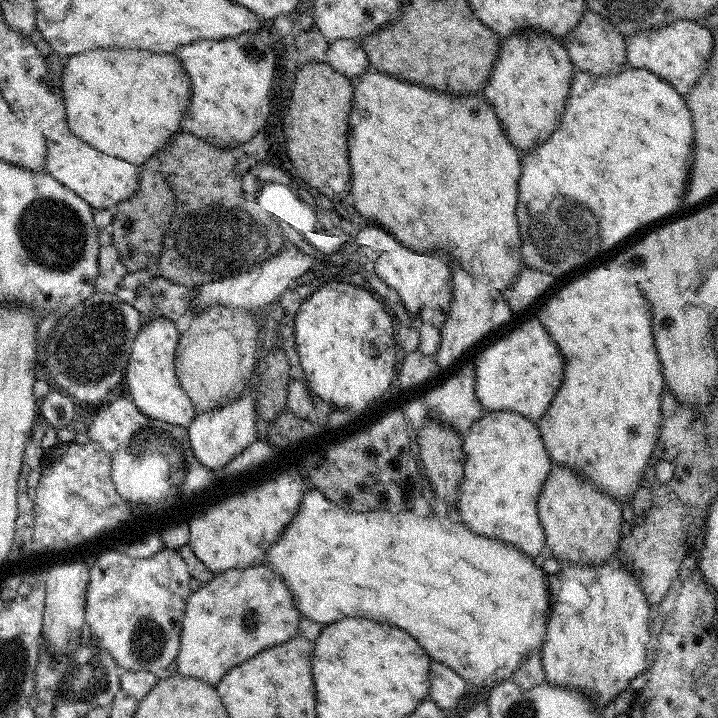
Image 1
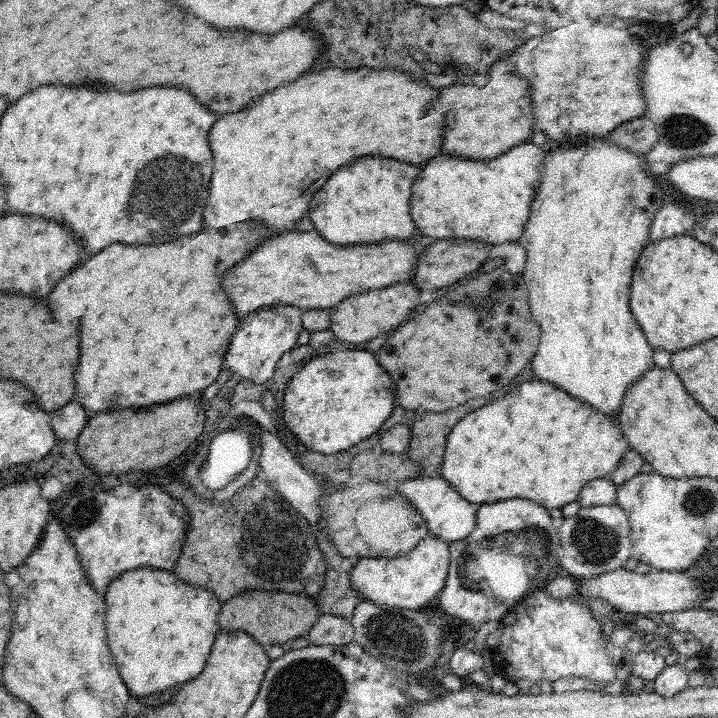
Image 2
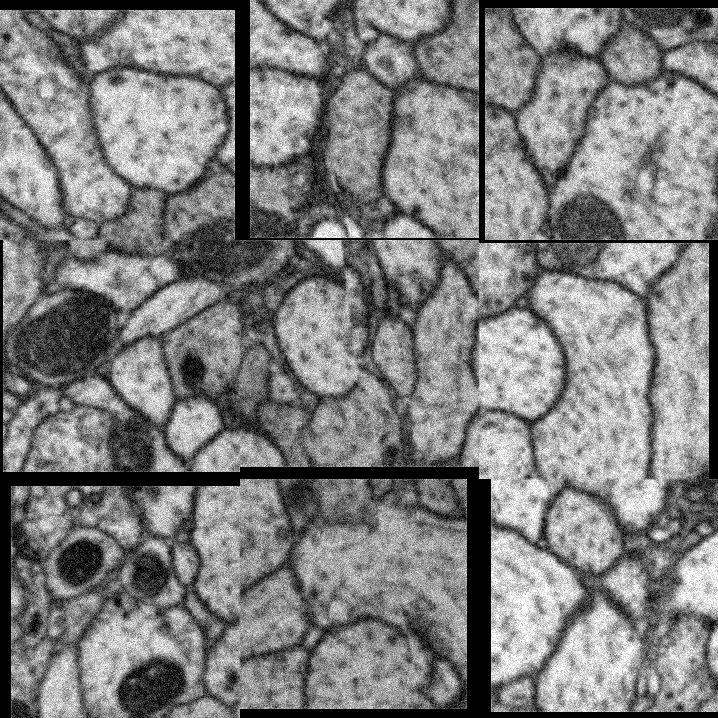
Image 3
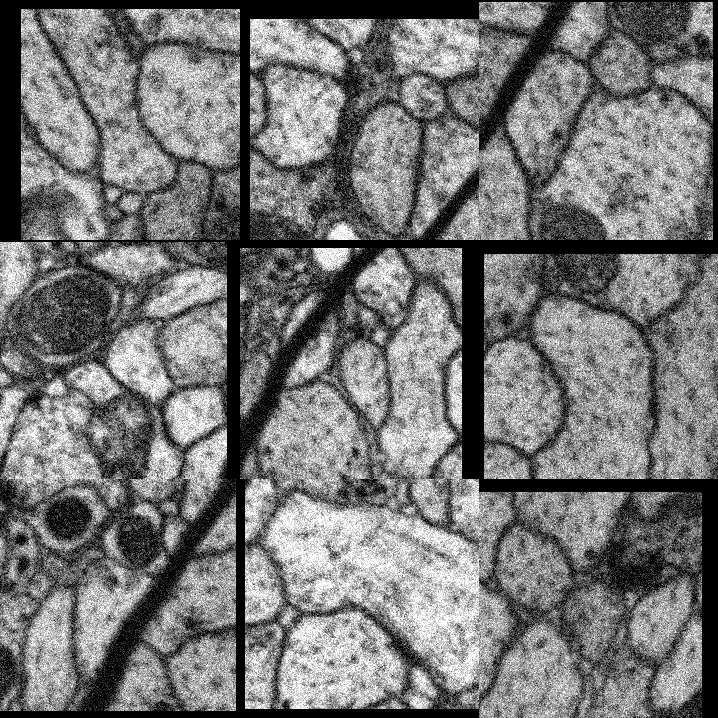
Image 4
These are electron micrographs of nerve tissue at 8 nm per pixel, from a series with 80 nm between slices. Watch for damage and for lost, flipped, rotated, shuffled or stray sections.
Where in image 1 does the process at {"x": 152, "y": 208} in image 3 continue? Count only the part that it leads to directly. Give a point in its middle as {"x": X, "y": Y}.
{"x": 138, "y": 227}

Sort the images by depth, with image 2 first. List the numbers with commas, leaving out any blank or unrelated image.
2, 1, 4, 3

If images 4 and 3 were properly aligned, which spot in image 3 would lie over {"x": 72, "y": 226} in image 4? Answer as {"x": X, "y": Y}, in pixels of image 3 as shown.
{"x": 36, "y": 243}

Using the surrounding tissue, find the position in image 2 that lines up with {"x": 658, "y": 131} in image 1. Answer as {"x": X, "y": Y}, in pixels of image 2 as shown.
{"x": 52, "y": 113}

